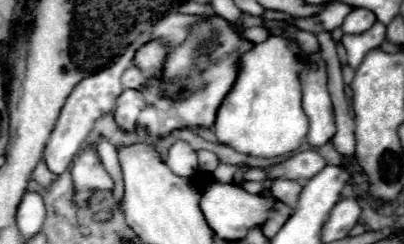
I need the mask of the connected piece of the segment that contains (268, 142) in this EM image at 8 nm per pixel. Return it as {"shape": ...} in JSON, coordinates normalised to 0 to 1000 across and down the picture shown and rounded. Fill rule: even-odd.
{"shape":[[[708,111],[708,152],[668,143],[653,176],[629,184],[629,201],[594,234],[594,307],[579,365],[540,447],[530,504],[535,570],[550,594],[564,594],[599,635],[678,652],[733,619],[757,570],[762,488],[748,455],[738,324],[757,217],[738,193],[728,143],[733,111]]]}

